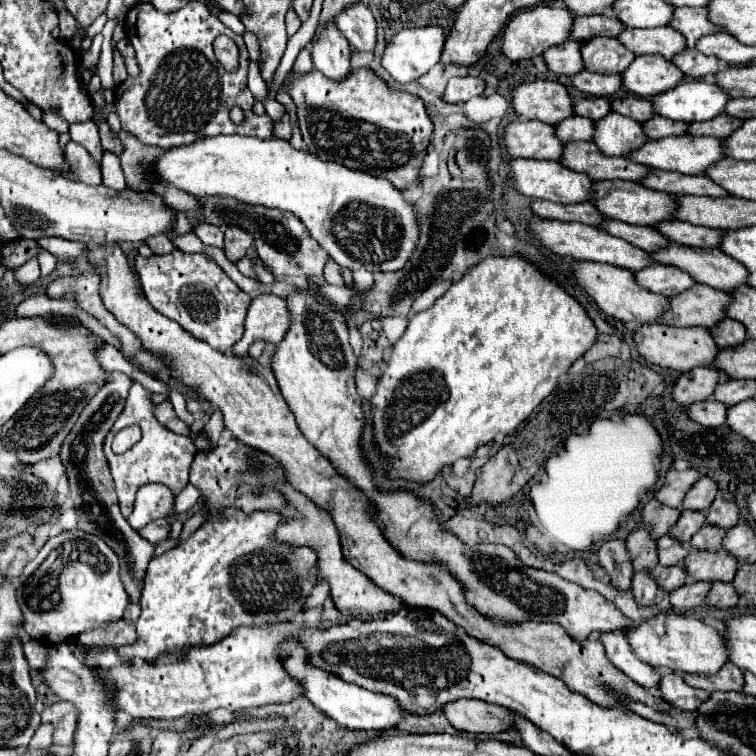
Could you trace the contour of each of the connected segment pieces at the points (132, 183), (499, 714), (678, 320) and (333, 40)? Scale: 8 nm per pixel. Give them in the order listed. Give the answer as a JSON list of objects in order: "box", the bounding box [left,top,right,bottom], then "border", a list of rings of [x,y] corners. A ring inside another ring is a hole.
[{"box":[119,131,165,191],"border":[[[121,131],[119,139],[125,145],[125,151],[119,159],[121,159],[121,167],[123,167],[123,173],[125,173],[127,185],[131,189],[137,189],[137,191],[149,191],[149,181],[147,181],[149,167],[161,155],[165,155],[165,149],[145,145],[145,143],[137,141],[135,135],[131,135],[127,131]]]},{"box":[443,699,513,735],"border":[[[459,699],[459,703],[449,703],[447,707],[443,707],[443,711],[457,731],[467,731],[475,735],[495,735],[513,727],[511,711],[499,705]]]},{"box":[657,285,727,327],"border":[[[695,285],[687,291],[669,297],[667,311],[657,319],[661,325],[675,327],[713,327],[715,321],[723,317],[723,307],[727,305],[727,293],[707,287]]]},{"box":[311,21,351,79],"border":[[[327,21],[323,31],[311,39],[311,57],[317,71],[327,75],[329,79],[343,79],[351,71],[351,47],[347,39],[337,29],[335,21]]]}]

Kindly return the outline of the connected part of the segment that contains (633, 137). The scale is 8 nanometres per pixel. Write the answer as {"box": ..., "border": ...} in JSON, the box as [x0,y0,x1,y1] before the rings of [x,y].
{"box":[593,113,649,155],"border":[[[609,113],[603,119],[595,121],[593,143],[605,155],[629,155],[645,141],[649,139],[643,135],[641,123],[633,119]]]}

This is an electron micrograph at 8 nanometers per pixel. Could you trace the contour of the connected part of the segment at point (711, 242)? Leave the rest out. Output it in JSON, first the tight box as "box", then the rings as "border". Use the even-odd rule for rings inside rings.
{"box":[655,221,723,249],"border":[[[663,221],[663,223],[657,223],[655,229],[669,241],[683,243],[689,247],[703,247],[703,249],[717,247],[719,235],[723,235],[721,229],[705,229],[685,221]]]}

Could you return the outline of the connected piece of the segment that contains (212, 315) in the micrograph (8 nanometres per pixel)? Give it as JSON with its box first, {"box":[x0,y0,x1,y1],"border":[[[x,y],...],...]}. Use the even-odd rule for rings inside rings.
{"box":[135,249,251,351],"border":[[[175,249],[167,255],[137,255],[135,269],[141,277],[147,301],[159,313],[191,331],[191,335],[205,339],[213,349],[227,351],[243,337],[243,323],[251,297],[205,253],[183,253]]]}

